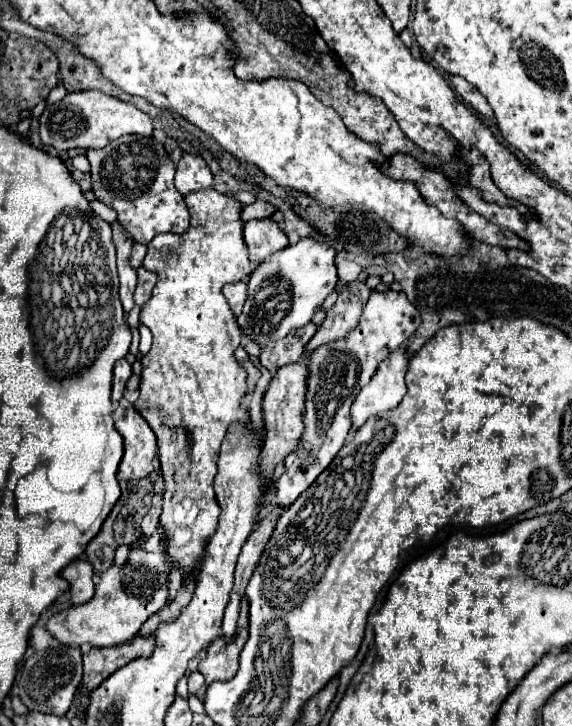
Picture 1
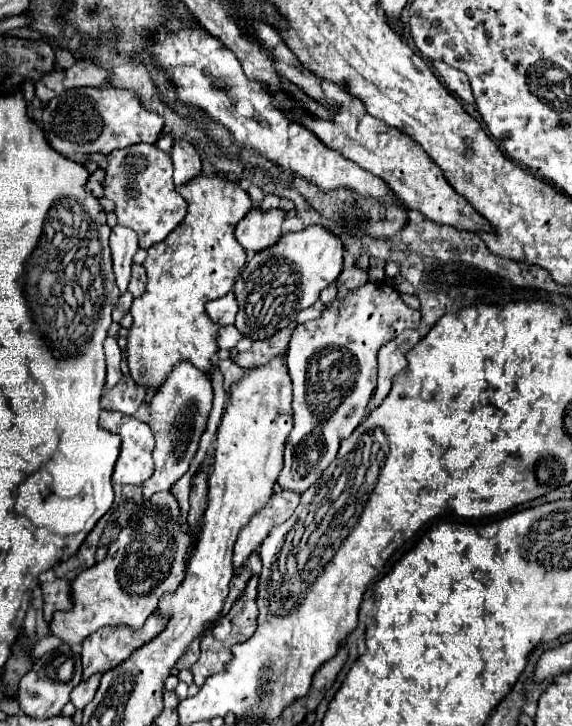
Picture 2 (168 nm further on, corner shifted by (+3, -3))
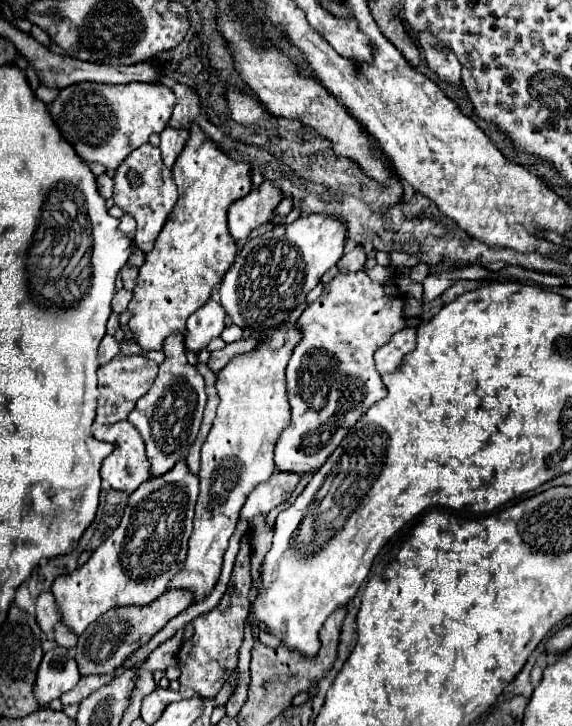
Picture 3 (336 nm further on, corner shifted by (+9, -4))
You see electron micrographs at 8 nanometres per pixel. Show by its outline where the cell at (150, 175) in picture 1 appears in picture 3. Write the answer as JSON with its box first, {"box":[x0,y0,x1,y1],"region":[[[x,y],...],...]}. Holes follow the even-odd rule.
{"box":[113,144,179,254],"region":[[[143,144],[143,148],[137,148],[135,152],[131,152],[131,156],[127,156],[119,164],[113,182],[115,182],[113,186],[115,206],[119,206],[123,212],[131,214],[137,220],[137,234],[133,238],[135,246],[145,254],[151,252],[163,224],[167,222],[167,216],[171,214],[179,198],[171,170],[161,160],[161,150],[151,144]]]}

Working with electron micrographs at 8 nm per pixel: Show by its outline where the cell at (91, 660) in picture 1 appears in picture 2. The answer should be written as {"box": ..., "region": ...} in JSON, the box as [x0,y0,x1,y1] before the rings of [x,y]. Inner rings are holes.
{"box":[83,613,165,679],"region":[[[159,613],[149,615],[141,631],[129,631],[129,627],[103,627],[83,641],[83,679],[93,673],[105,673],[125,661],[135,649],[149,643],[165,627],[165,617]]]}

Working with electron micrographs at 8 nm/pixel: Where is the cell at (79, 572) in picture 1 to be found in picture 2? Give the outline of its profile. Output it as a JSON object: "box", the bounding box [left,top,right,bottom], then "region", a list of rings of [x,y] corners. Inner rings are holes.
{"box":[43,579,71,623],"region":[[[55,579],[51,583],[45,583],[43,585],[43,595],[45,595],[43,615],[45,615],[47,623],[53,619],[53,613],[57,609],[69,609],[69,605],[71,605],[69,581],[65,581],[65,579]]]}

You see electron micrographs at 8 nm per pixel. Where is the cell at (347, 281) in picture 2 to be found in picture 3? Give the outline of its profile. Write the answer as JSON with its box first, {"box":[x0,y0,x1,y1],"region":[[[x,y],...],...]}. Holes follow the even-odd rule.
{"box":[337,246,367,274],"region":[[[355,246],[349,254],[345,254],[345,256],[339,260],[337,268],[339,268],[339,272],[341,272],[341,274],[353,274],[353,272],[363,270],[365,260],[367,260],[367,258],[365,258],[363,248],[361,248],[361,246]]]}

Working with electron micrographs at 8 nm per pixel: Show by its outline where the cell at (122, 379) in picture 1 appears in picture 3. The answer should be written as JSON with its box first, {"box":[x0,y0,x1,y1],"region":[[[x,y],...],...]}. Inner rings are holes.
{"box":[99,336,119,366],"region":[[[105,336],[99,344],[99,366],[105,366],[119,354],[119,342],[113,336]]]}

